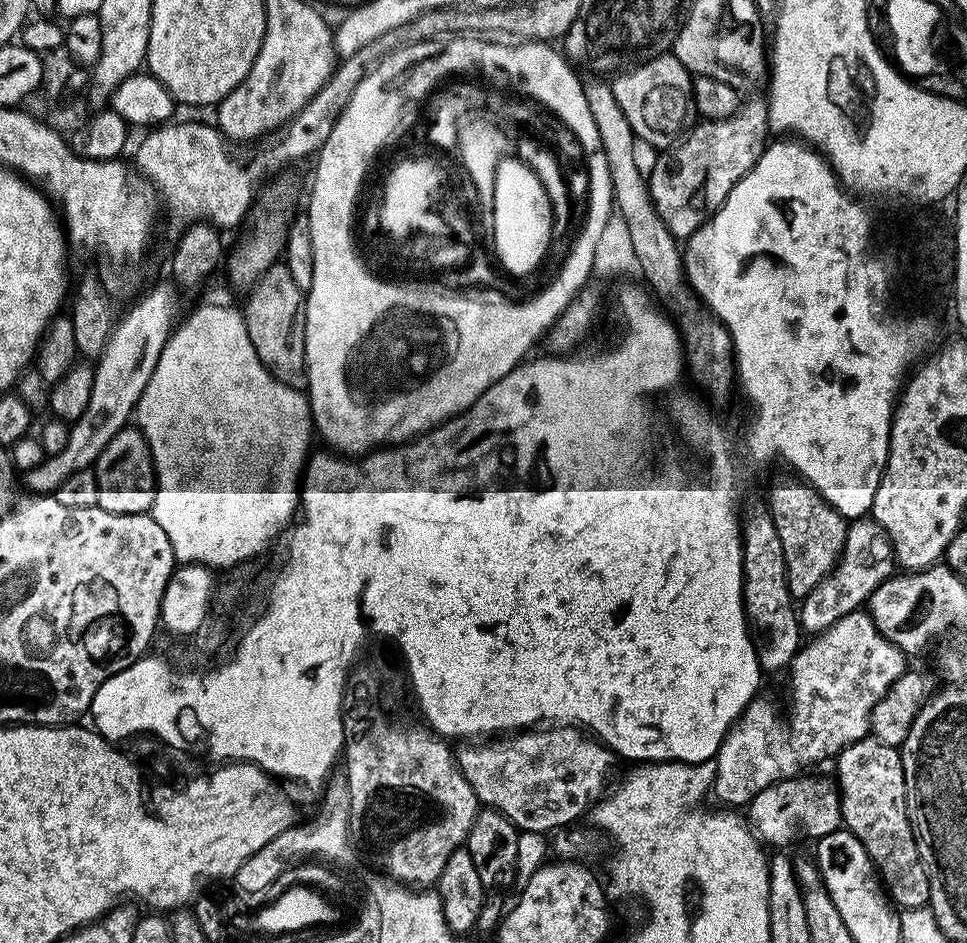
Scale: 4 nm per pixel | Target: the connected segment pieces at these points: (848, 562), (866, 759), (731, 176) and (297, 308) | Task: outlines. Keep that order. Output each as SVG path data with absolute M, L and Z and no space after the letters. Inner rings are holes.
M856 518L849 523L846 542L840 551L840 561L834 565L832 572L810 594L803 597L798 604L800 626L805 633L819 634L825 632L838 618L846 614L859 612L878 590L882 581L894 572L894 557L890 538L871 518Z
M865 738L847 744L835 757L836 773L834 779L840 790L840 819L847 831L853 832L862 842L866 854L878 869L878 875L893 903L901 909L923 908L930 898L930 882L925 861L920 859L916 848L916 838L912 835L912 824L906 810L906 782L902 770L900 749L892 748L875 738Z
M764 98L745 99L736 109L736 115L729 116L727 120L704 120L697 123L679 144L671 150L661 151L652 172L650 168L647 173L648 189L658 214L662 214L662 222L666 222L677 238L695 234L722 207L736 183L758 162L769 140L768 102Z
M277 262L266 269L260 279L247 293L248 301L242 304L246 330L258 358L266 370L278 382L301 390L308 387L308 367L306 366L306 322L304 321L305 293L290 278L287 264Z

